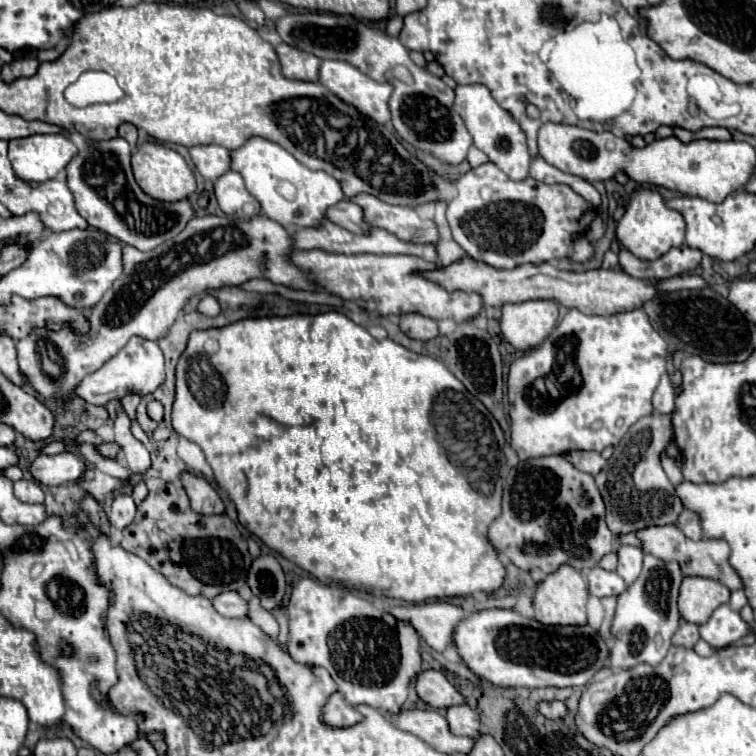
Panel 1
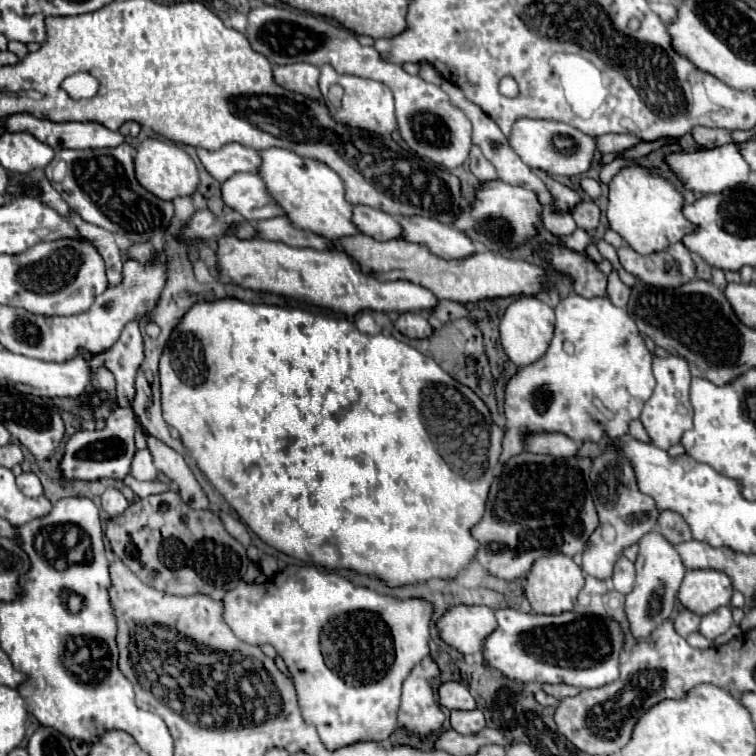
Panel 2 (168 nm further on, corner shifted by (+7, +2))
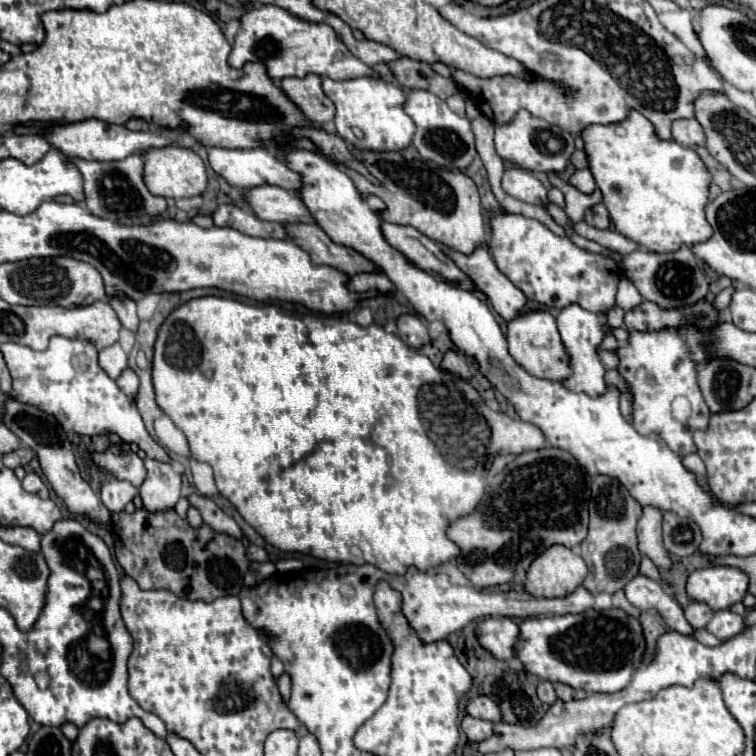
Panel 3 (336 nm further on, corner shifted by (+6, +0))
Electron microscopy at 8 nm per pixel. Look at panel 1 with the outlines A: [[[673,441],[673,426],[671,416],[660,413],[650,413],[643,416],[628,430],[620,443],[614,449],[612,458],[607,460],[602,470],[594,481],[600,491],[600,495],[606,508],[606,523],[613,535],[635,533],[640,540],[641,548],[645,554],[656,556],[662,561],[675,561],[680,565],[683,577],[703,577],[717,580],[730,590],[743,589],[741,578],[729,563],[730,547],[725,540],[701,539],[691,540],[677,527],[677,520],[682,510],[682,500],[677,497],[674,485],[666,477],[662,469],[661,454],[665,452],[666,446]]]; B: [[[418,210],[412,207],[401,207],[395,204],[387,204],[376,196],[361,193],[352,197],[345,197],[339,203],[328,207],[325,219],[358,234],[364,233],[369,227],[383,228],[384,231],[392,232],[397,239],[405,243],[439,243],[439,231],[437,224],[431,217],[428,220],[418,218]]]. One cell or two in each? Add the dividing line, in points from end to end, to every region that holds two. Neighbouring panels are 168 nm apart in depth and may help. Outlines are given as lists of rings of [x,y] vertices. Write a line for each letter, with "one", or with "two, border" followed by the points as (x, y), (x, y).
A: two, border (676, 523), (647, 526), (634, 532)
B: two, border (345, 199), (353, 201), (361, 209), (363, 220), (369, 226)

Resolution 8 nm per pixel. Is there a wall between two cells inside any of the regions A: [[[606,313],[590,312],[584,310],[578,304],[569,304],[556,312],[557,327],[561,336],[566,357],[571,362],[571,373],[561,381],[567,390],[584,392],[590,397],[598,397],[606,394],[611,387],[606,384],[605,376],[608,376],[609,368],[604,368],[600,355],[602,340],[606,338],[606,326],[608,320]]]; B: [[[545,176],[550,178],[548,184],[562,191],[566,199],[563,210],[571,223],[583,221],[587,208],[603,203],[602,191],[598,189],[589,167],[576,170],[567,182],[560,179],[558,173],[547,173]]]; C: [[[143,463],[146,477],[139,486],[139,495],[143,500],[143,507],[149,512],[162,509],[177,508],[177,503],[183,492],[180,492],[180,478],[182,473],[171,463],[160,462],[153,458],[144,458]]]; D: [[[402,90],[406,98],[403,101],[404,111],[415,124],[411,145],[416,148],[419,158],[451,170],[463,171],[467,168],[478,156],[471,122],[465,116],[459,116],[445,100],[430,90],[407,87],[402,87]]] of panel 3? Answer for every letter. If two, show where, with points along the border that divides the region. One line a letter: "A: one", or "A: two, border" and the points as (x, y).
A: one
B: two, border (569, 180), (575, 187), (586, 193), (590, 193), (596, 186)
C: one
D: one

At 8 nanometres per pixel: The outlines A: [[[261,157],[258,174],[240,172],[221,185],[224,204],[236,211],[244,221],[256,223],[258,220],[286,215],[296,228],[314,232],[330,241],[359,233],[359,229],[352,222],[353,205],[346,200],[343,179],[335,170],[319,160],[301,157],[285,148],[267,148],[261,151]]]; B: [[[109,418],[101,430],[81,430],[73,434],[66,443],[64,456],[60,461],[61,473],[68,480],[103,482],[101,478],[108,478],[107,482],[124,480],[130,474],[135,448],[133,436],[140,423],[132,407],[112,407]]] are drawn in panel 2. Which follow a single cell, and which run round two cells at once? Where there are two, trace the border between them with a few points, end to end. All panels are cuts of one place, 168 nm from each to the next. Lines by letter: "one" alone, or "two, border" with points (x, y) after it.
A: two, border (258, 174), (264, 181), (268, 193), (286, 214)
B: one

